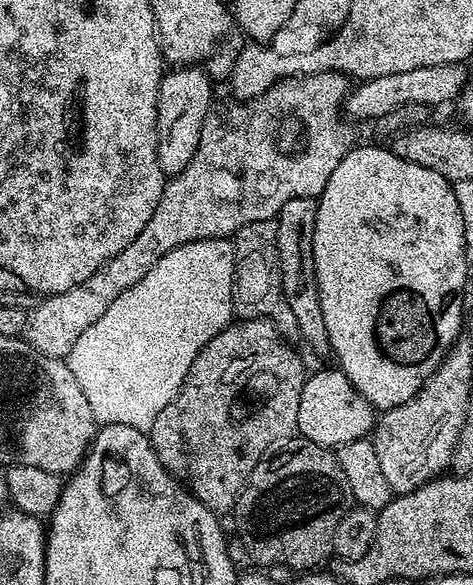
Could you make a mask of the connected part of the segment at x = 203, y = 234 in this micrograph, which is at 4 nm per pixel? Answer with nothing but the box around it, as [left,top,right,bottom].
[24,70,352,357]

